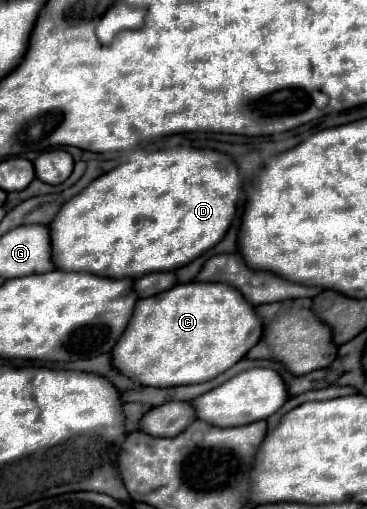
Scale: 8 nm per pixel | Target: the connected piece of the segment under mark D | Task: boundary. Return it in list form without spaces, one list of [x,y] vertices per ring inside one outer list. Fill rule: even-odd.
[[[192,147],[144,153],[94,179],[86,189],[60,207],[48,225],[52,259],[56,263],[54,269],[84,271],[110,279],[136,279],[144,273],[174,271],[212,249],[226,235],[236,213],[238,193],[238,167],[224,153]]]

